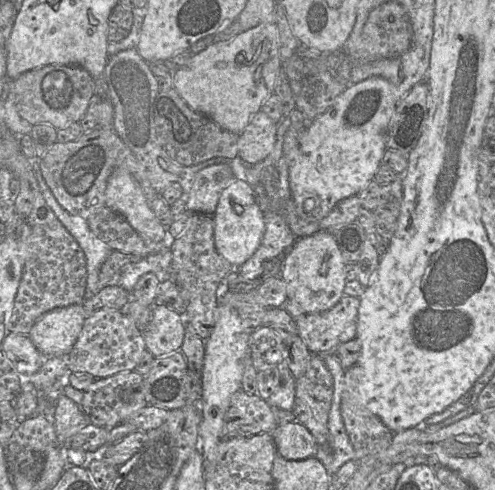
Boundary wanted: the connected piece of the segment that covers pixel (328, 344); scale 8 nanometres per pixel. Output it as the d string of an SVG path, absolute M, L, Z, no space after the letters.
M343 296L331 309L295 317L298 335L312 354L327 354L357 337L360 299Z

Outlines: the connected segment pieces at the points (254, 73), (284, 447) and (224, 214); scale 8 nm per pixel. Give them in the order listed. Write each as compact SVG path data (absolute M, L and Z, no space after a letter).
M263 23L242 31L229 41L213 43L173 76L174 89L195 112L208 116L221 128L240 135L264 101L274 94L283 63L276 23Z
M298 421L278 425L271 435L277 455L287 460L315 457L318 450L314 436Z
M233 179L221 192L212 218L217 252L234 268L243 265L258 249L265 230L264 213L256 201L254 189L243 180Z

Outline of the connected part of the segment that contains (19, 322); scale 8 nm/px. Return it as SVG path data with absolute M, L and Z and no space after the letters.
M20 151L18 156L7 159L7 168L19 179L26 179L35 194L32 211L26 217L25 227L18 238L24 268L8 324L8 332L28 335L35 322L45 313L83 302L86 298L87 265L83 250L44 200L32 161Z

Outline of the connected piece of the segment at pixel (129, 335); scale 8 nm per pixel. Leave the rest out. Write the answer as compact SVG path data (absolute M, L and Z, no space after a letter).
M101 308L88 313L82 330L68 355L67 366L72 373L87 372L96 379L107 378L120 372L135 370L145 350L142 331L125 311Z

